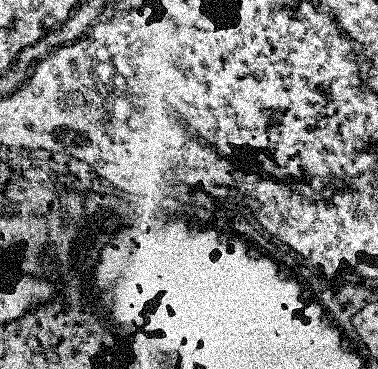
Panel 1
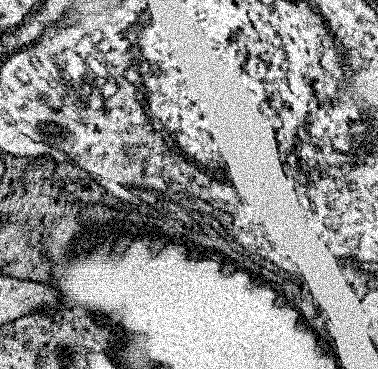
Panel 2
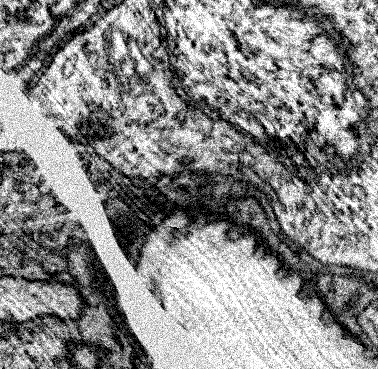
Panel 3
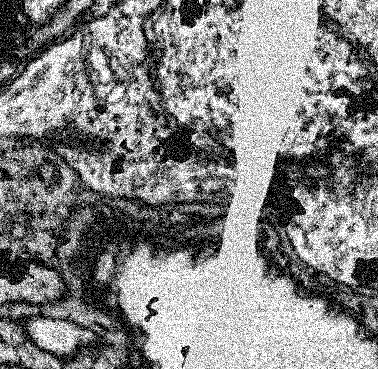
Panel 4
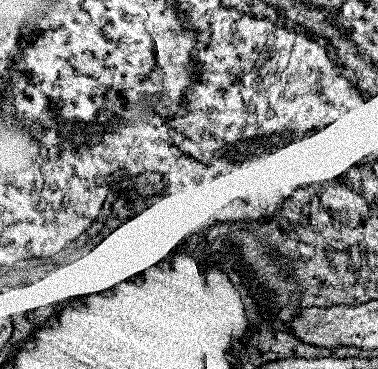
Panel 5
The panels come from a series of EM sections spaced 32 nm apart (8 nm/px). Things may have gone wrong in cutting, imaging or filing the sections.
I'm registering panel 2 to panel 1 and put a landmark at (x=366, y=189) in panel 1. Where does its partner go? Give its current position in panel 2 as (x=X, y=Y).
(x=351, y=182)

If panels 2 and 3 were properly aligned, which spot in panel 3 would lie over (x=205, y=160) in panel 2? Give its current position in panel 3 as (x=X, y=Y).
(x=253, y=134)

